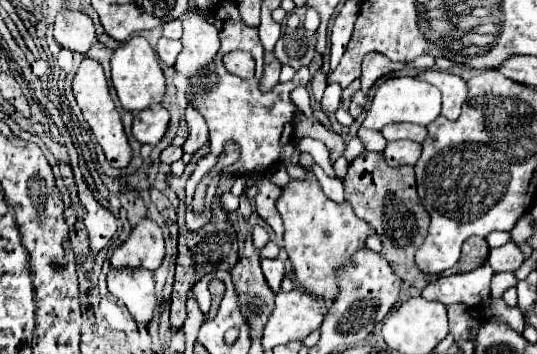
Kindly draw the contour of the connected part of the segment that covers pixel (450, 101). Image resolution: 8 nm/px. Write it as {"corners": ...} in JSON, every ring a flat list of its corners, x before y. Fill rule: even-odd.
{"corners":[[421,70,417,74,419,80,425,80,433,86,437,86,443,94,443,110,441,114,445,118,457,120,461,114,461,104,467,98,467,84,461,76,455,76,451,72,441,72,441,70]]}

